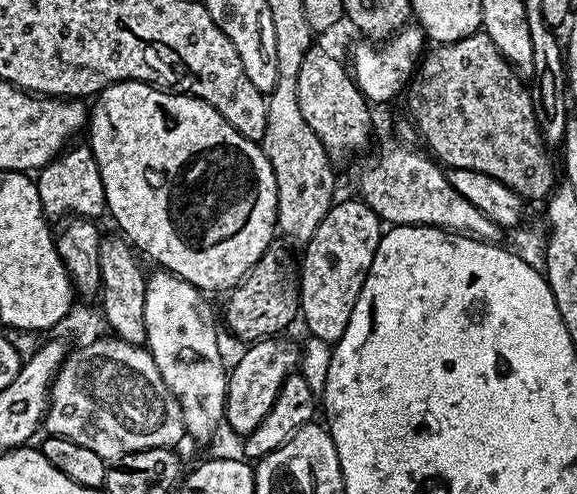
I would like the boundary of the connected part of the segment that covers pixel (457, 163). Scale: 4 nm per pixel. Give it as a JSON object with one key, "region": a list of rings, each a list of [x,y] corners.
{"region":[[[477,30],[470,34],[466,38],[461,38],[460,41],[437,44],[422,57],[419,62],[419,66],[416,71],[416,76],[411,80],[409,87],[406,91],[406,98],[408,97],[408,113],[409,120],[415,127],[416,131],[419,131],[423,141],[426,143],[426,148],[443,166],[447,168],[462,168],[462,169],[474,169],[476,172],[482,172],[488,174],[490,177],[496,178],[501,184],[508,186],[517,195],[521,196],[523,200],[530,201],[530,199],[536,201],[545,200],[549,198],[549,195],[557,186],[558,177],[554,173],[554,167],[552,161],[547,153],[547,144],[542,138],[542,132],[539,129],[538,122],[535,117],[535,100],[529,91],[529,88],[525,87],[523,78],[517,71],[511,66],[509,62],[503,57],[500,51],[497,49],[495,43],[486,32]]]}

